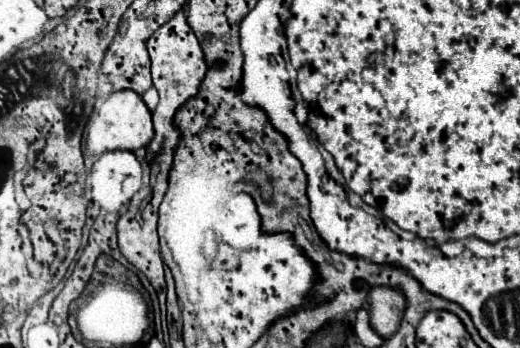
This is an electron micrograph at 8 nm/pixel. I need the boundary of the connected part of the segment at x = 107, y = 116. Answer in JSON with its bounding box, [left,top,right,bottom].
[86,91,152,155]

